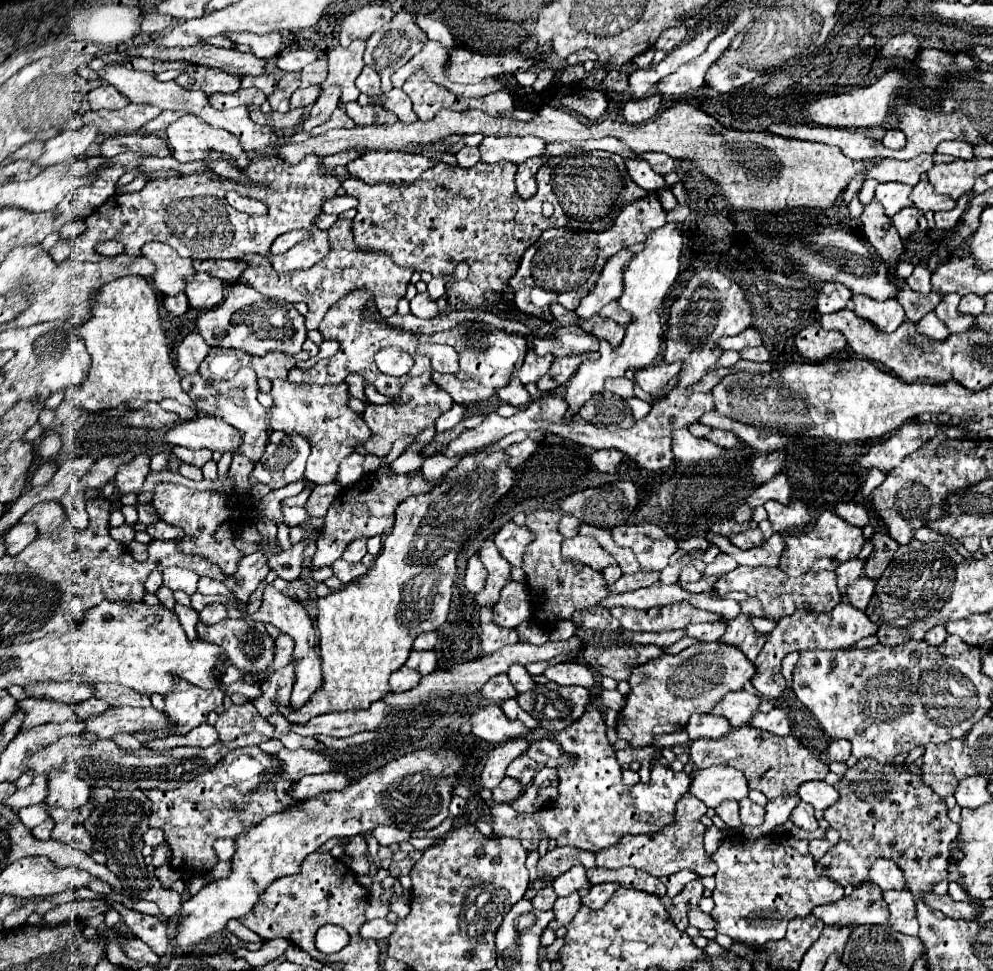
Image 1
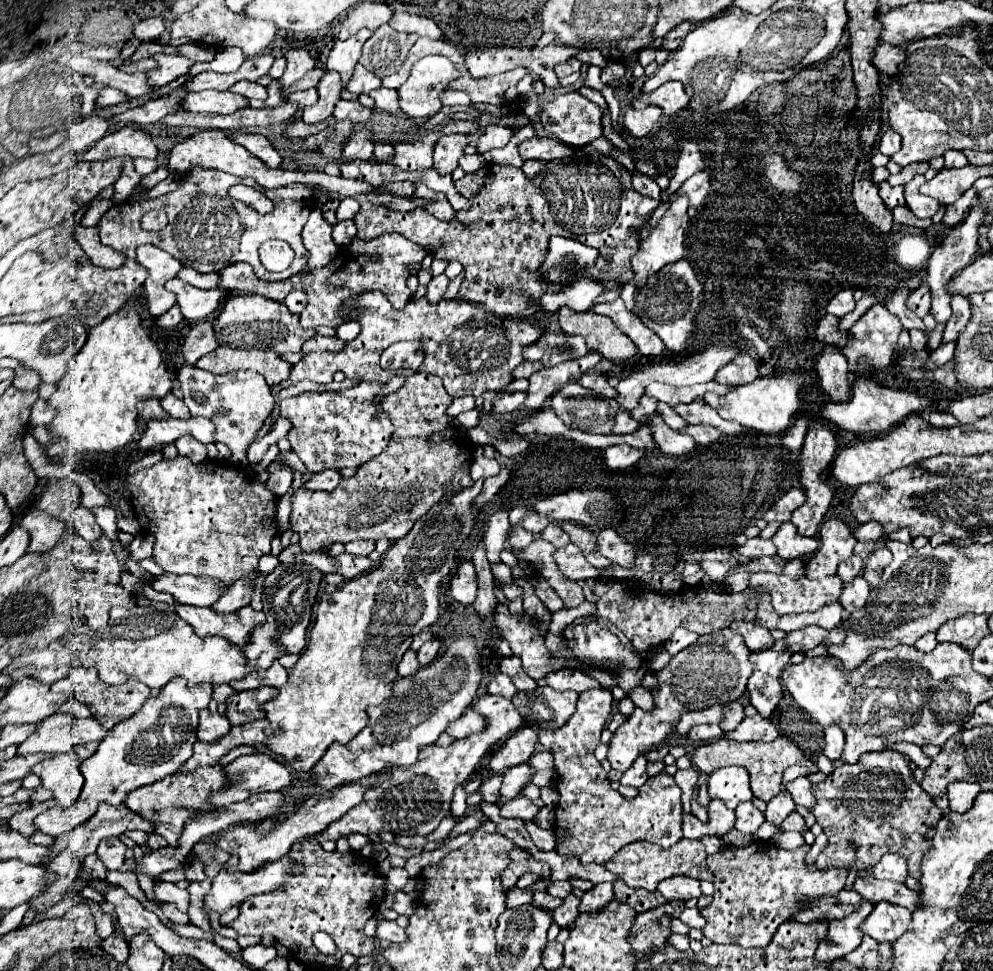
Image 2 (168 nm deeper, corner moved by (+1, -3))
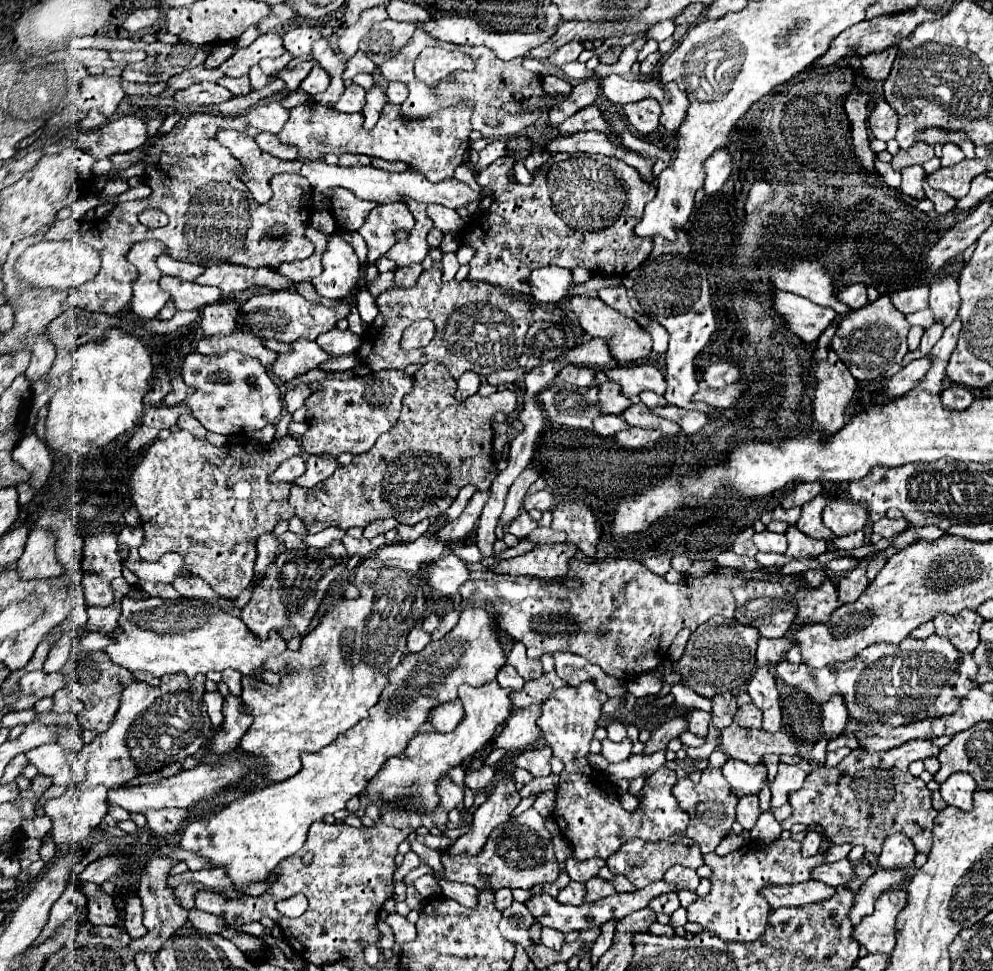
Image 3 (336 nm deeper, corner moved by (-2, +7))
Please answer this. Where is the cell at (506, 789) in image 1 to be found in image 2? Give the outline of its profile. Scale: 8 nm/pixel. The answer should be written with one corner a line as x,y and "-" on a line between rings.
495,774
491,776
489,780
485,780
481,784
481,792
483,792
483,800
485,802
491,802
491,804
497,804
499,802
499,790
501,790
501,782
503,782
503,776
501,774

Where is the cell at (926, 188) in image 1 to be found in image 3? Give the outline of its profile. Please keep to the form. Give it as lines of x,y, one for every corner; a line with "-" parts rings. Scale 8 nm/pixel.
906,166
906,168
902,168
900,190
904,194
912,196
912,198
924,198
922,178
924,178
924,168
922,166

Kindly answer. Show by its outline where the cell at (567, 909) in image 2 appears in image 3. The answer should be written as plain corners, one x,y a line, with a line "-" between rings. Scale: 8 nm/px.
570,882
566,888
560,890
560,894
556,896
558,902
562,904
582,904
586,896
586,888
580,882

